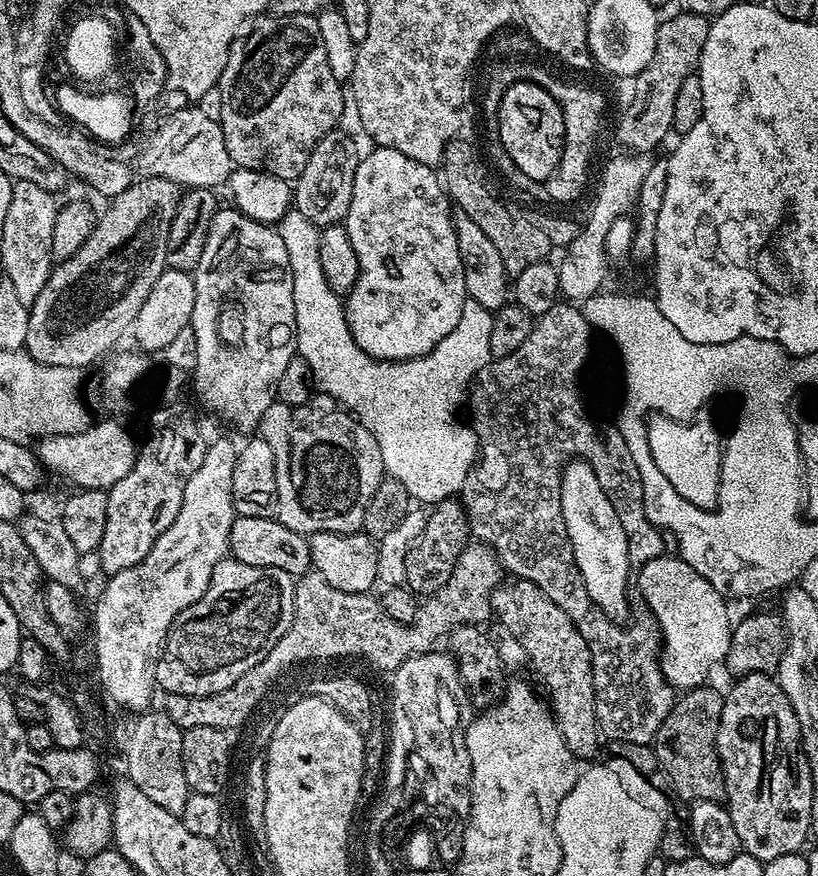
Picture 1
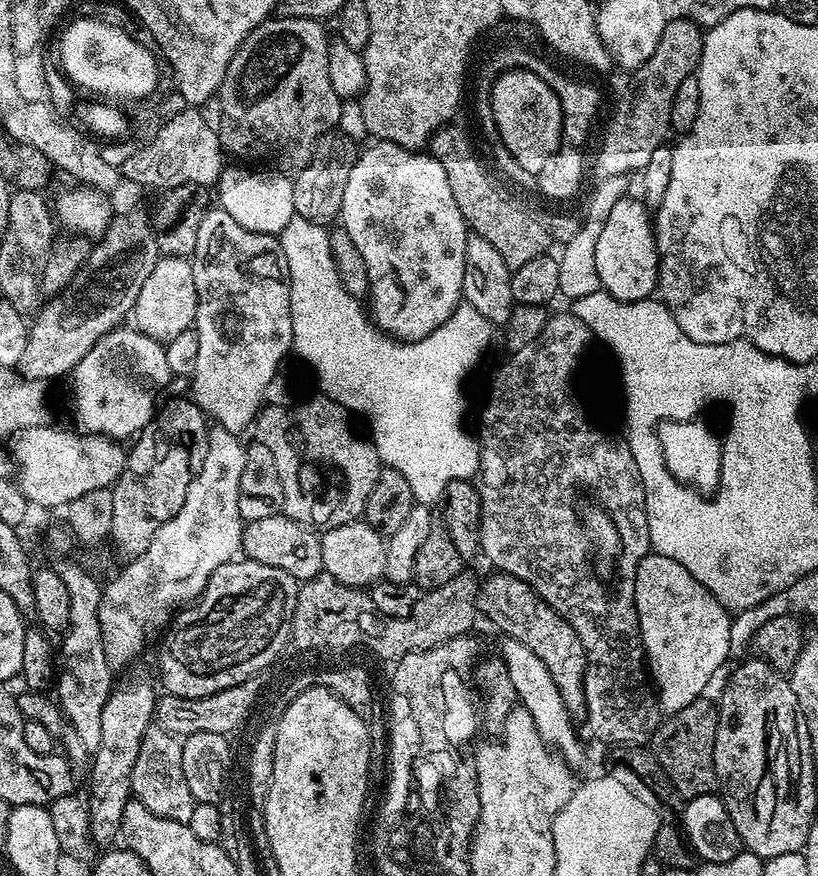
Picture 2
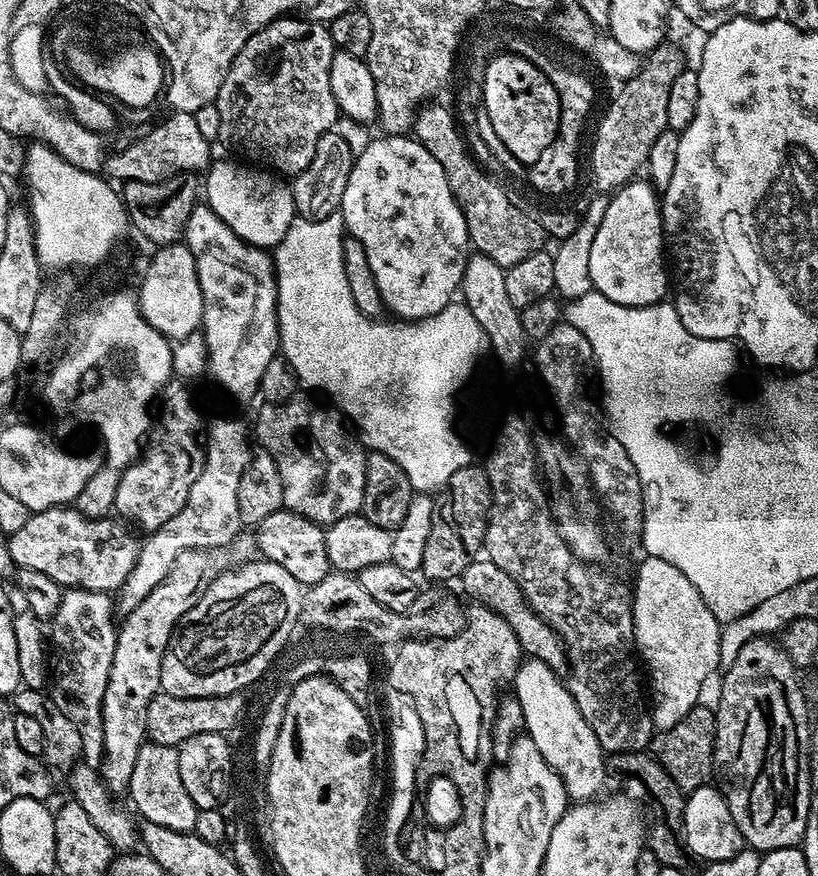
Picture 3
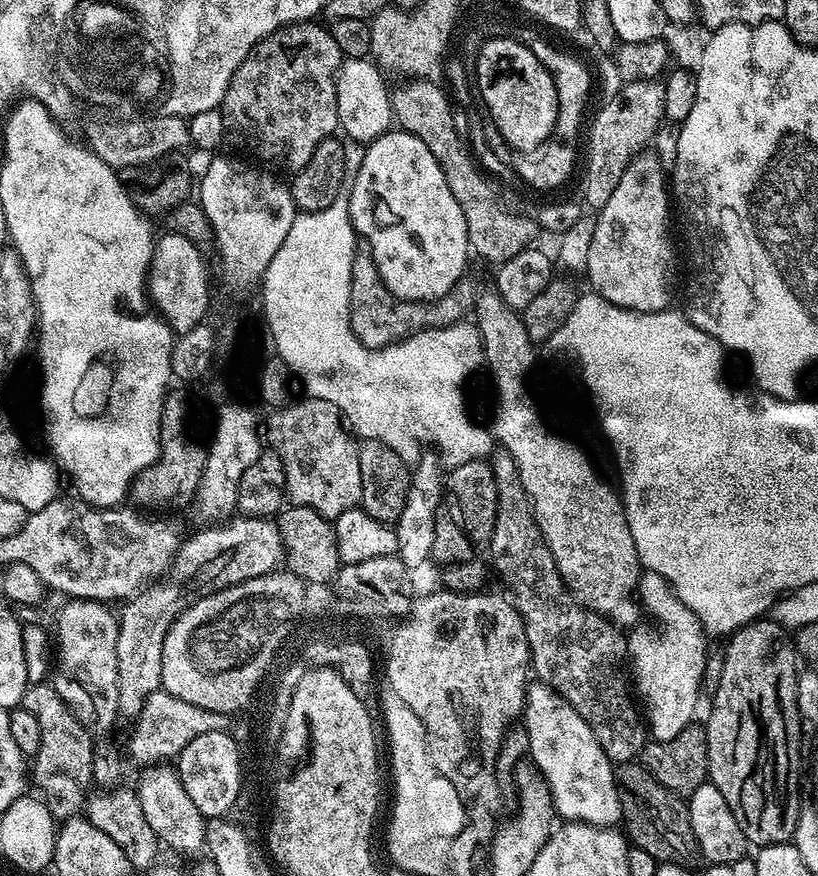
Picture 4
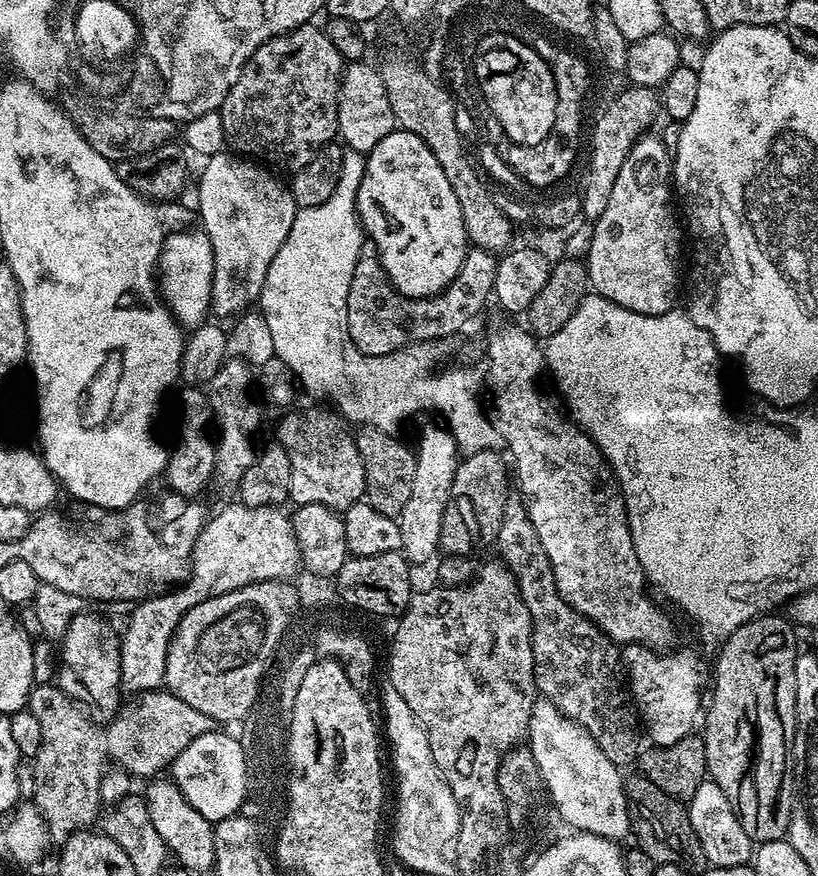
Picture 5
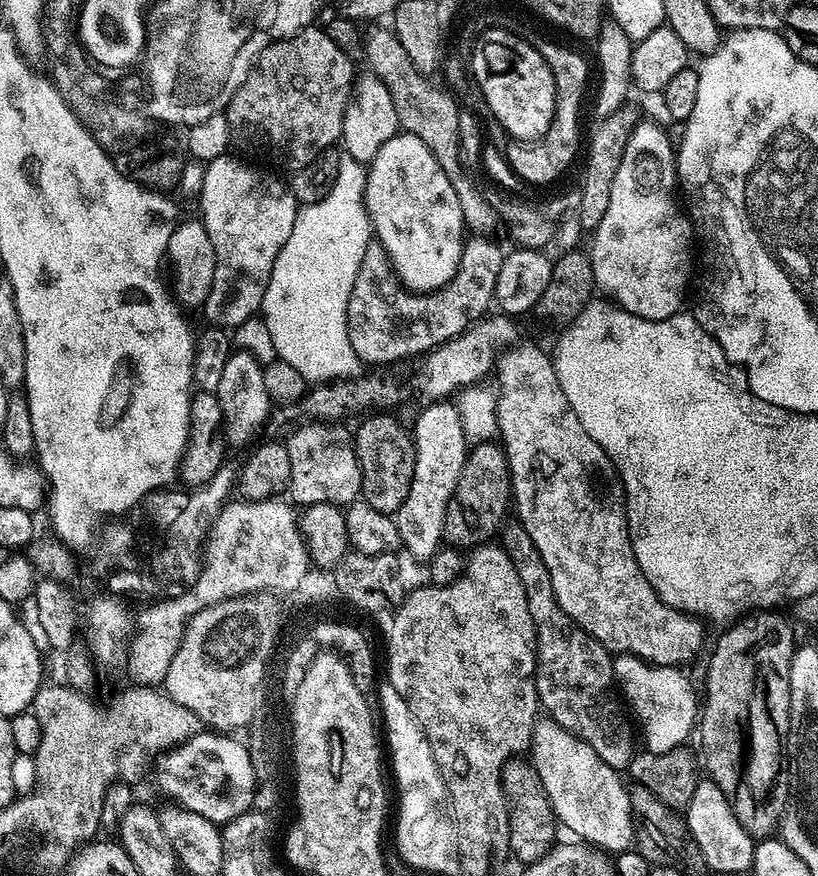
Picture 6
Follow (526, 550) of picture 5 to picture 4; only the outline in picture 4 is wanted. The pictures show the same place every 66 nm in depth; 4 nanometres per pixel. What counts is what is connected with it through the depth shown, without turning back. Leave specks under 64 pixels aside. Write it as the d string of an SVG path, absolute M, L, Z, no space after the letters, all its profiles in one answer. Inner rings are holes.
M505 450L497 451L491 457L490 463L498 490L498 510L490 545L490 564L495 571L496 568L500 571L501 578L508 583L509 590L513 592L511 595L514 597L515 606L520 612L520 617L524 619L531 667L541 681L555 689L586 720L611 761L617 765L635 761L646 747L646 724L642 719L641 709L640 712L636 709L637 701L630 691L629 673L628 676L624 673L624 664L626 668L628 656L625 633L620 633L621 629L607 616L577 602L573 593L566 587L554 554L548 548L548 543L536 524L532 501L528 499L520 481L520 472L511 453Z

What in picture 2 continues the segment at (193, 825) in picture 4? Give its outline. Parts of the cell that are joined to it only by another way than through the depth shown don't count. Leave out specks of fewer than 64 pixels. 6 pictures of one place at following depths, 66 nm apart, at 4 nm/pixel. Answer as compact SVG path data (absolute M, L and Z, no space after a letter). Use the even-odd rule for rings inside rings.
M153 726L146 730L142 738L142 746L138 749L138 758L134 761L134 774L132 775L132 795L150 814L158 814L158 818L170 818L174 822L188 824L190 814L194 814L197 801L194 794L190 794L190 786L186 786L186 773L182 771L182 740L162 727Z

